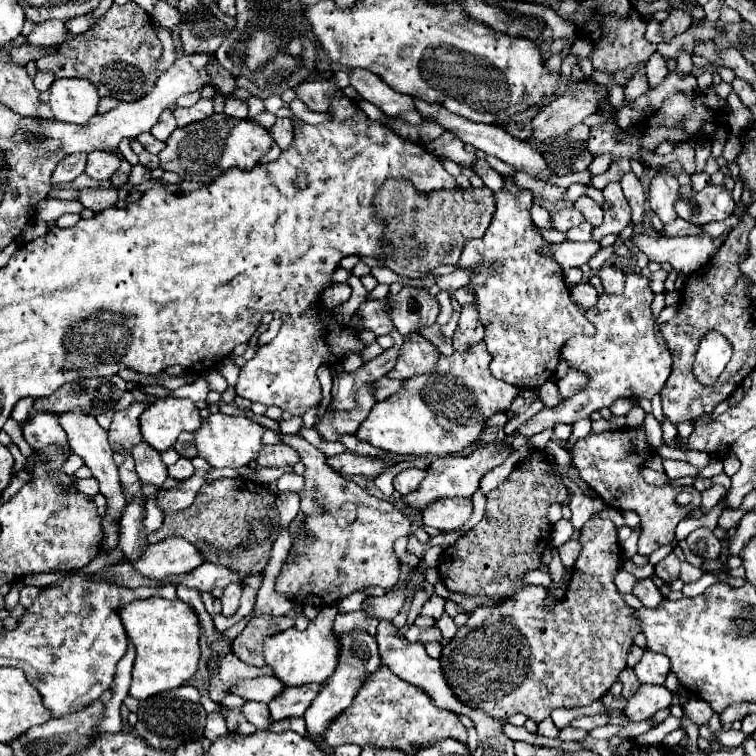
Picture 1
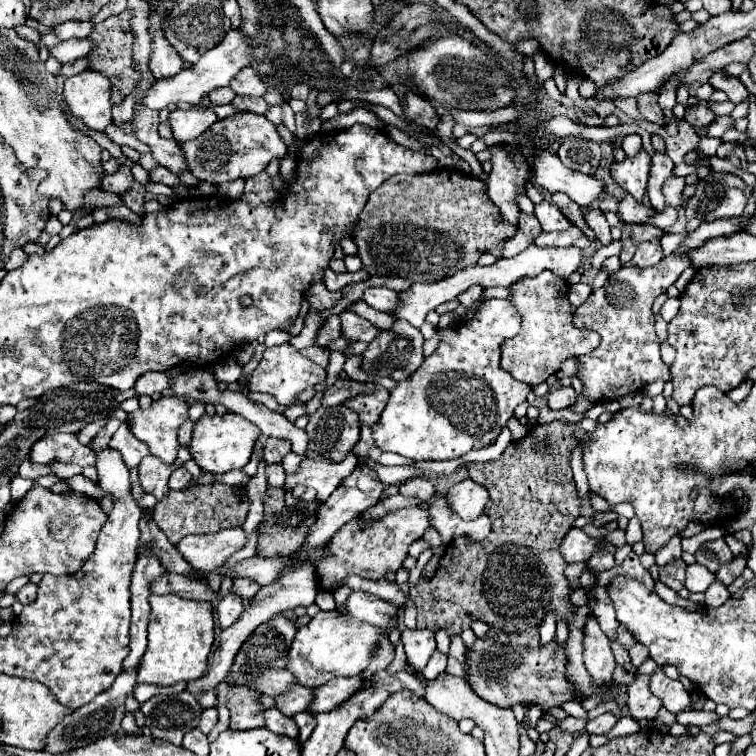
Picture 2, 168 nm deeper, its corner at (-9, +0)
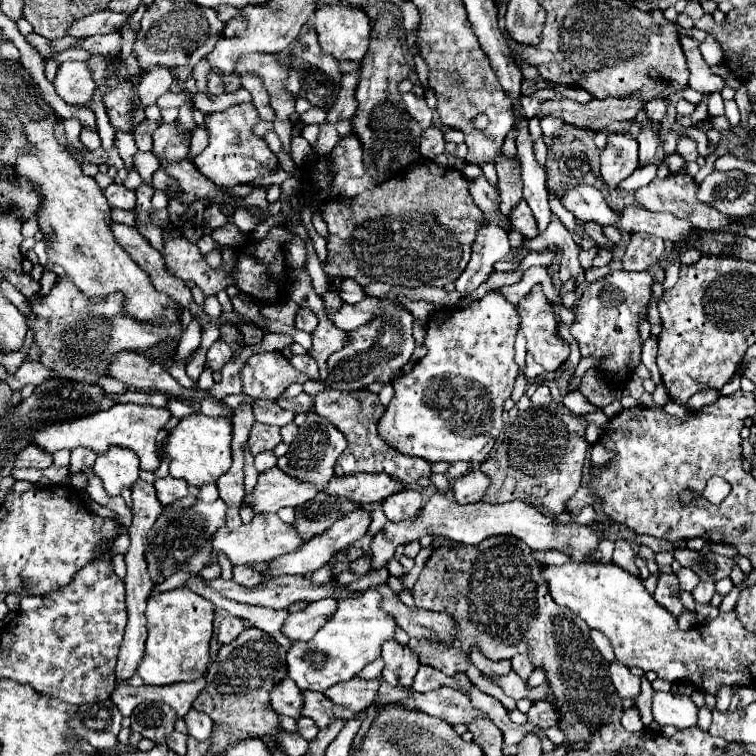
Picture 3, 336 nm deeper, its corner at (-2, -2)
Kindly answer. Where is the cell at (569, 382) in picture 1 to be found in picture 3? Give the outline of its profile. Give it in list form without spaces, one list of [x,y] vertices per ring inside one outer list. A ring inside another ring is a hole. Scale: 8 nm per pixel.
[[[540,384],[538,390],[534,392],[534,396],[530,398],[534,402],[536,408],[542,408],[542,406],[548,406],[552,404],[552,394],[550,394],[550,388],[546,384]]]

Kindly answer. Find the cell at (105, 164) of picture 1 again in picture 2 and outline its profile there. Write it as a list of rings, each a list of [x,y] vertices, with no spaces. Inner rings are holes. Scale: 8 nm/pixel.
[[[121,166],[115,174],[105,174],[101,180],[101,188],[107,192],[115,192],[115,194],[123,194],[131,186],[133,186],[133,176],[127,166]]]

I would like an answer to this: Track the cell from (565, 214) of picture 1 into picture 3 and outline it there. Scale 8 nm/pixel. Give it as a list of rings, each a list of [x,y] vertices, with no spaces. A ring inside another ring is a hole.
[[[518,202],[518,206],[514,208],[514,212],[510,214],[510,220],[512,220],[512,226],[516,230],[520,230],[526,238],[536,238],[540,234],[538,230],[538,224],[534,220],[534,214],[530,210],[530,206],[526,206],[526,202]]]

